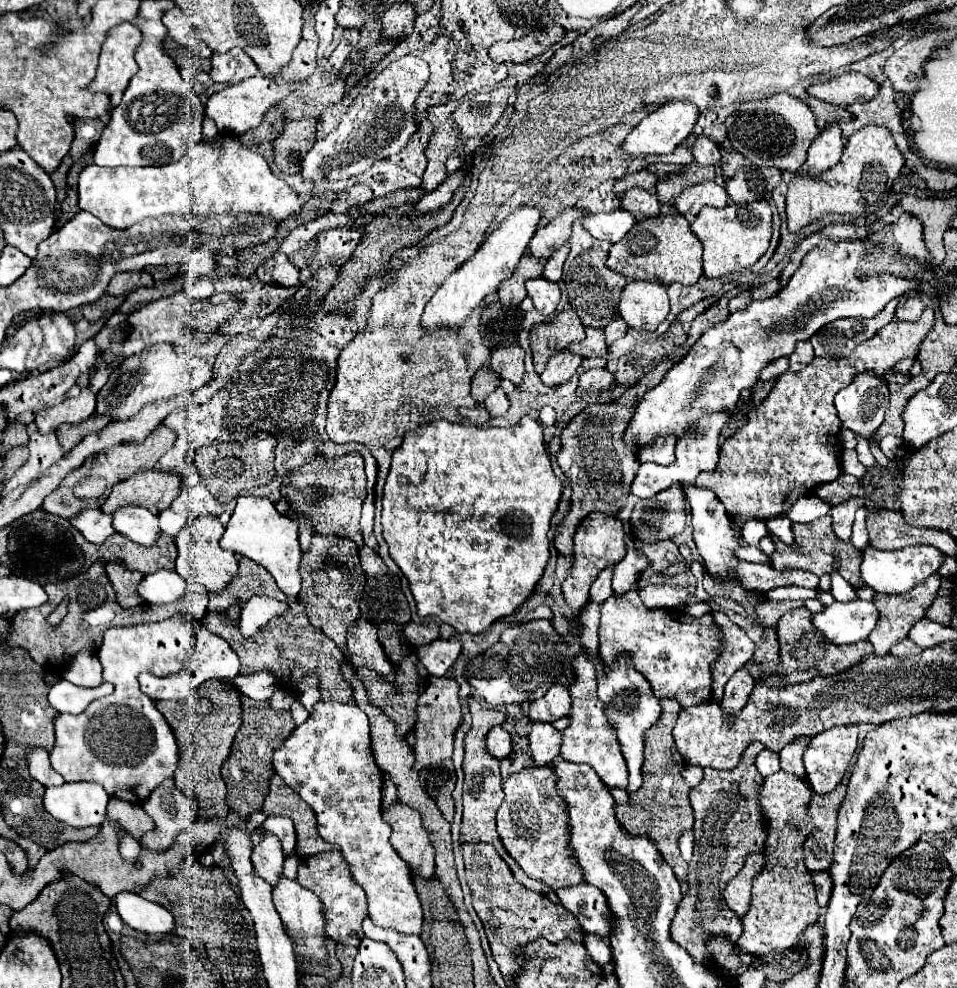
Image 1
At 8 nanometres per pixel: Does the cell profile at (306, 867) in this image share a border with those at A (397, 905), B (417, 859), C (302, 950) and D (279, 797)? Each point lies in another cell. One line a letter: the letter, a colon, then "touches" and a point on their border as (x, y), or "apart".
A: touches (354, 880)
B: apart
C: touches (320, 899)
D: touches (318, 853)

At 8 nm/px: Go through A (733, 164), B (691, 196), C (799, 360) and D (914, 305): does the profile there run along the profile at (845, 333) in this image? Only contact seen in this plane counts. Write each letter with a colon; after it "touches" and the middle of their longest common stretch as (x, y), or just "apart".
A: apart
B: apart
C: touches (812, 347)
D: touches (895, 309)

